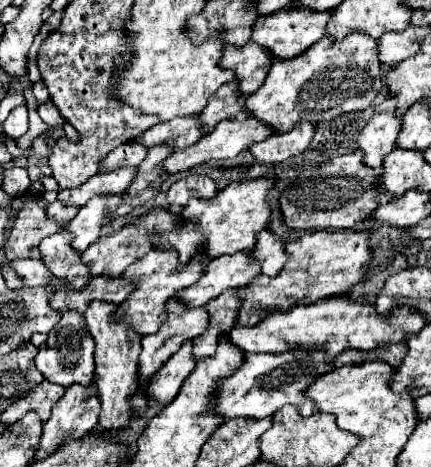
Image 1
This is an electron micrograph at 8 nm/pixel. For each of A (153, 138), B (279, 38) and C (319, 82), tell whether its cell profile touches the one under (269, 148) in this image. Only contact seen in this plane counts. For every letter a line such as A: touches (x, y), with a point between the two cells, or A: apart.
A: apart
B: apart
C: touches (293, 125)

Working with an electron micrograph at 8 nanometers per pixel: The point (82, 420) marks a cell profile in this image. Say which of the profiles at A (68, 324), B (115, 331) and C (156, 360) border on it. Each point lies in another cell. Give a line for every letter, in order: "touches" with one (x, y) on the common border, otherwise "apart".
A: touches (79, 384)
B: touches (98, 402)
C: apart

